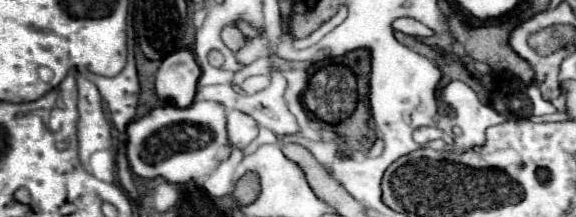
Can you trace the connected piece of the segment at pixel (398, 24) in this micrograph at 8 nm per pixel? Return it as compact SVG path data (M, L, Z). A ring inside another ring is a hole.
M397 18L397 20L393 20L393 28L399 30L399 32L403 32L403 34L421 36L421 38L433 34L427 26L423 26L421 22L417 22L417 20L413 20L413 18Z

